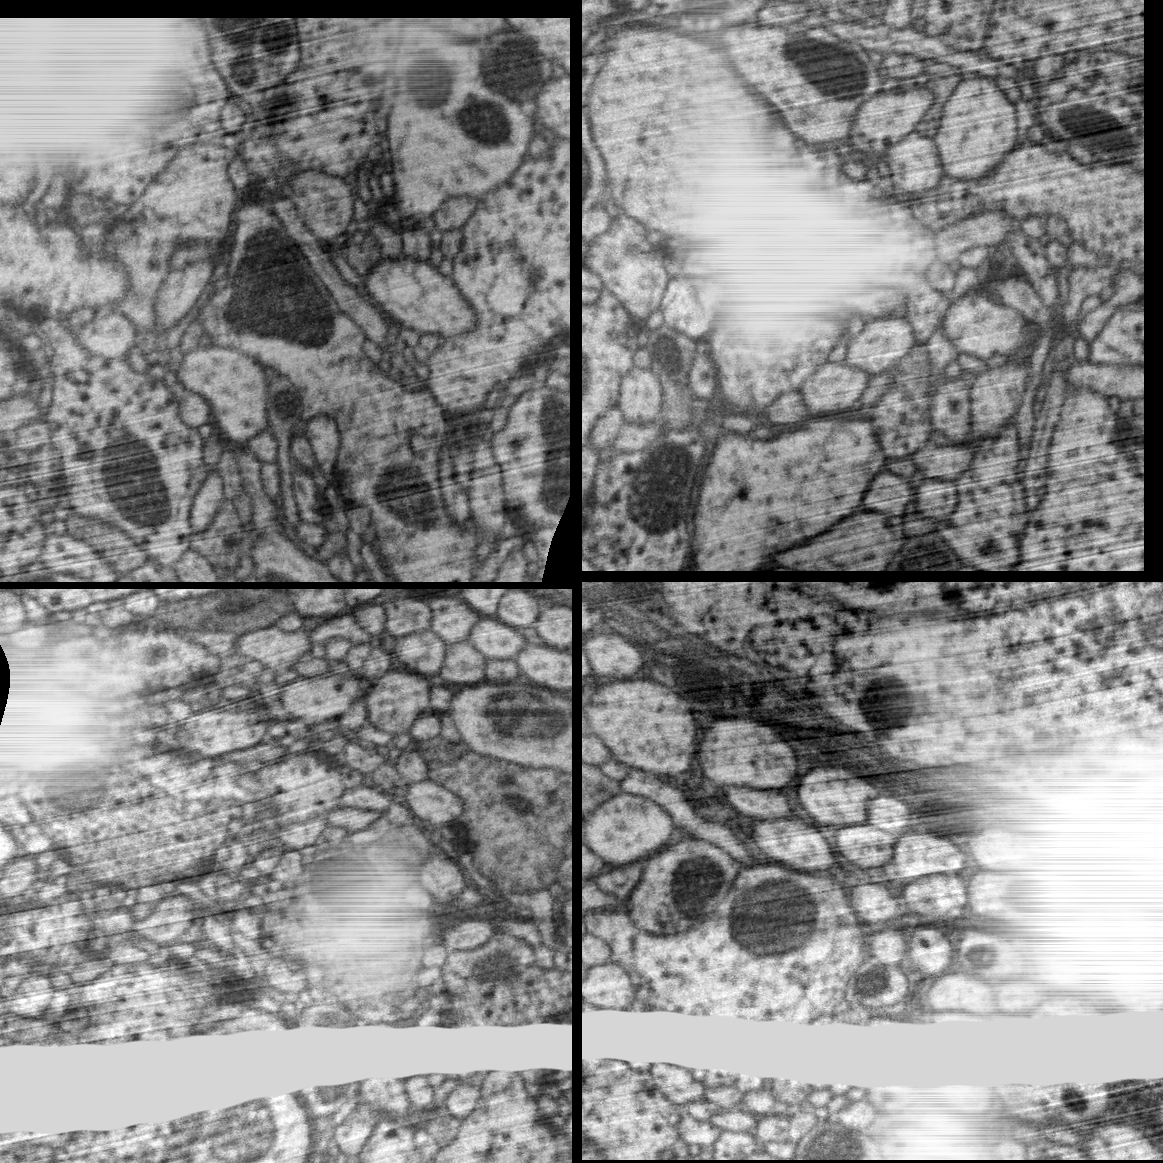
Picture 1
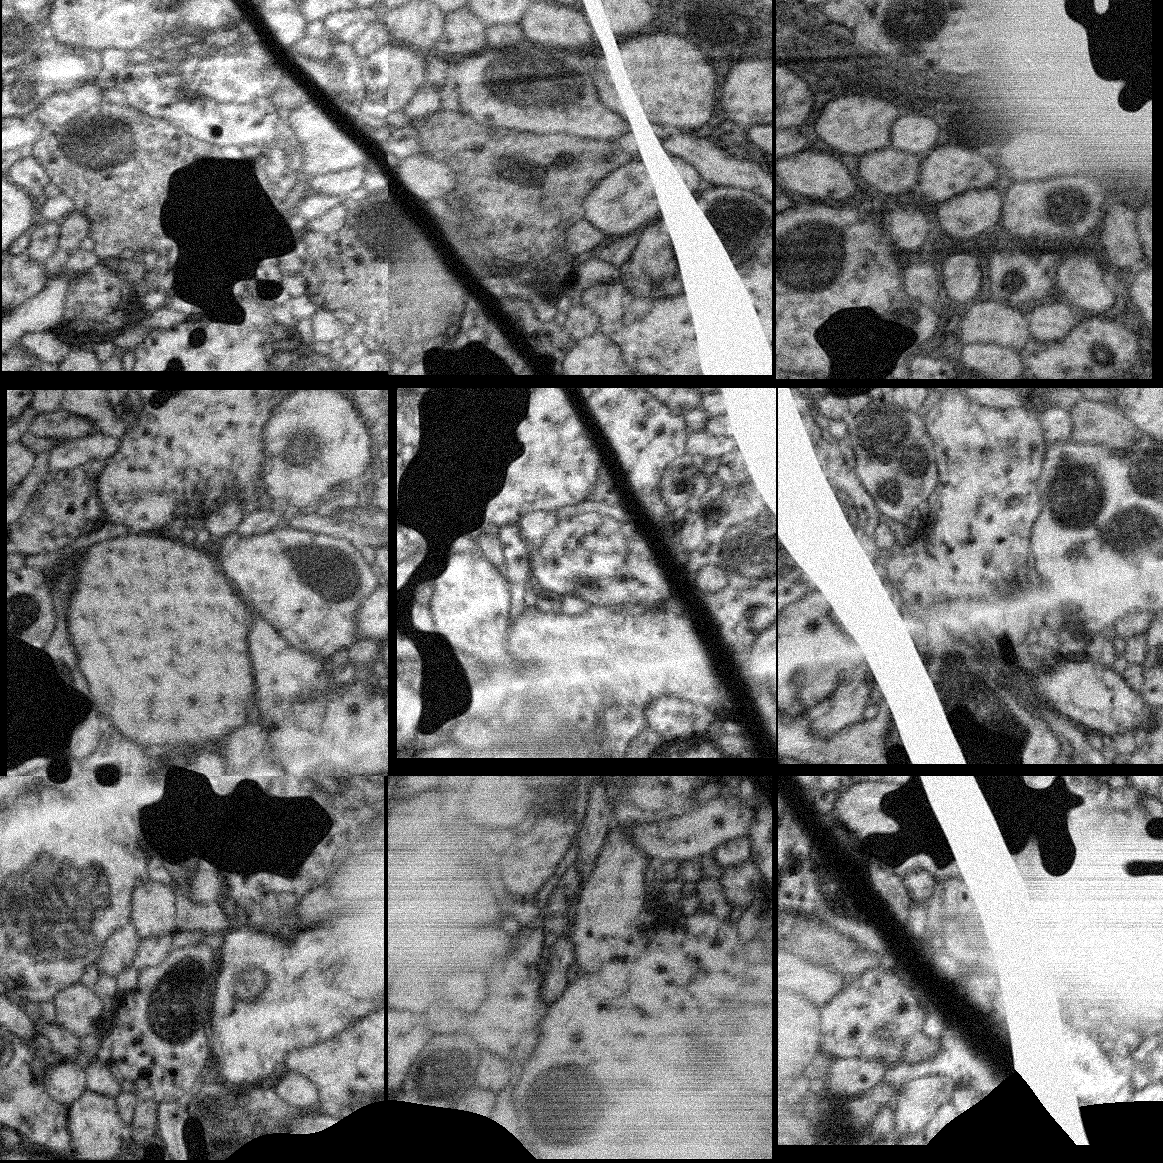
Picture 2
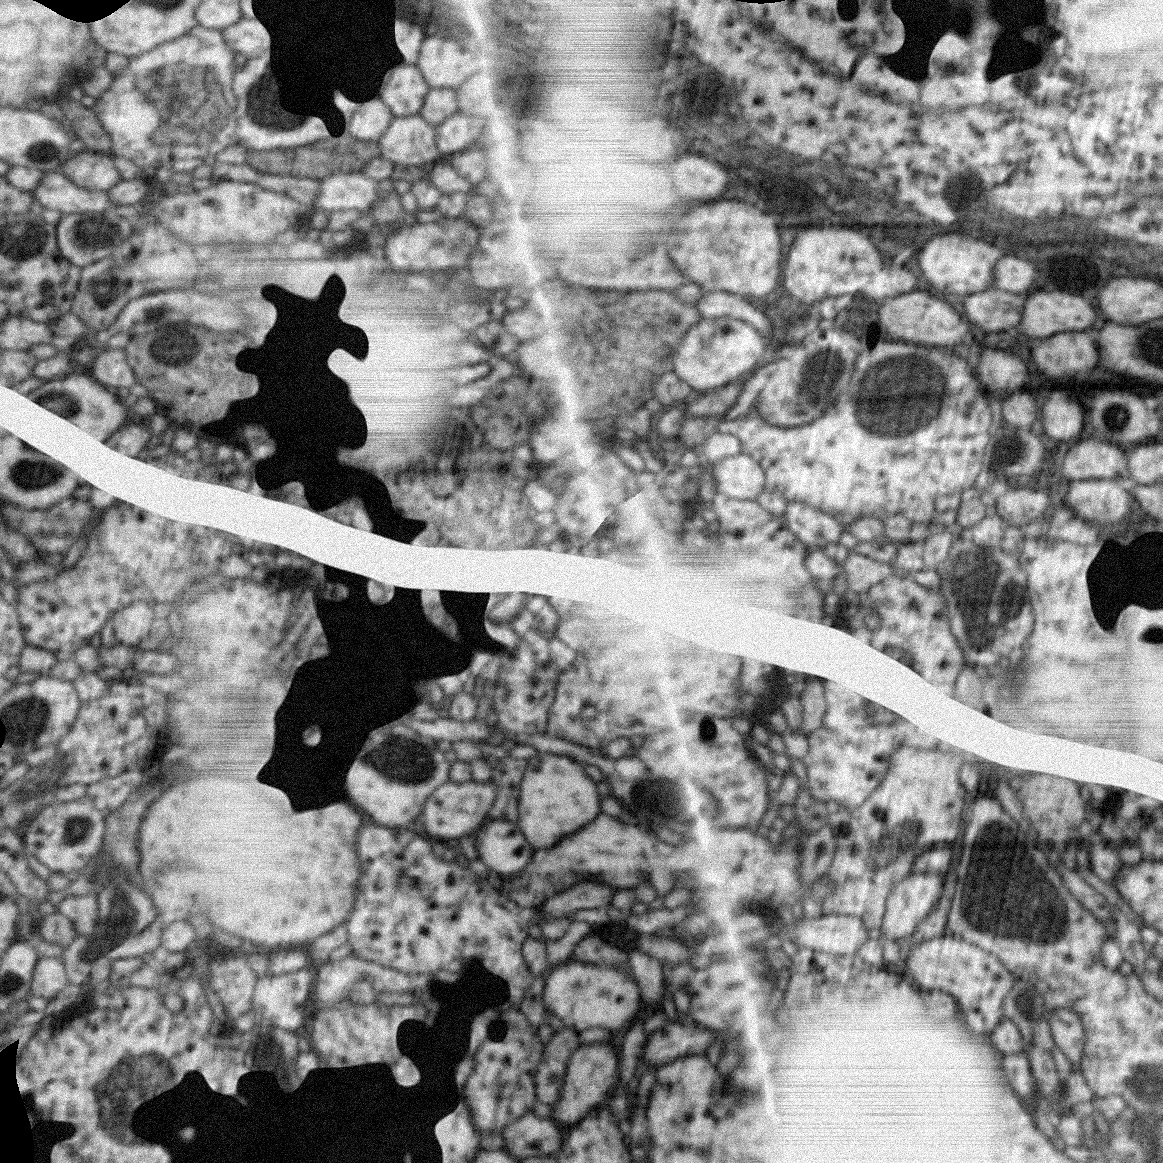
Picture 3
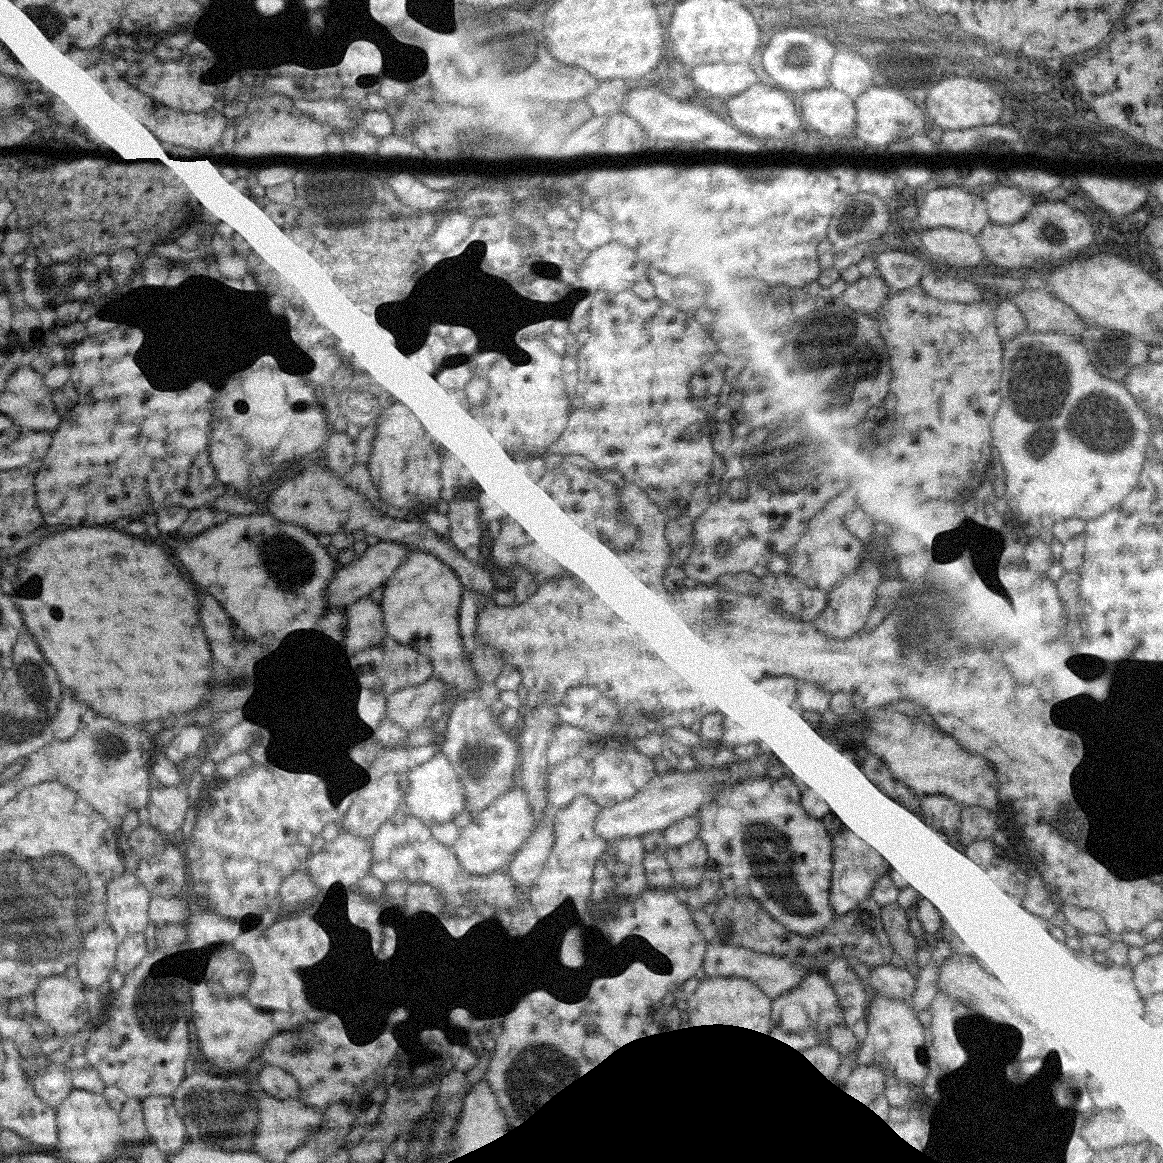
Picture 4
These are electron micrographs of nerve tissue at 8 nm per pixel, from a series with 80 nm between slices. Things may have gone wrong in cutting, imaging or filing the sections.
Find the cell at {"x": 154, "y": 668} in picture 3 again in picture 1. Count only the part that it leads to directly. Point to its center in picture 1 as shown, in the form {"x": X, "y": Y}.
{"x": 8, "y": 1026}

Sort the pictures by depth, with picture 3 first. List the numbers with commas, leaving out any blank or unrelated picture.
3, 1, 2, 4

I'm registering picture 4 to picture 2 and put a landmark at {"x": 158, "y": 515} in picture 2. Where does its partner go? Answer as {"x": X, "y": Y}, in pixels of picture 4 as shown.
{"x": 105, "y": 517}

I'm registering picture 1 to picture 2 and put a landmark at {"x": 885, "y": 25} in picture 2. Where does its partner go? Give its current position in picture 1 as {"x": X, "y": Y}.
{"x": 861, "y": 699}

